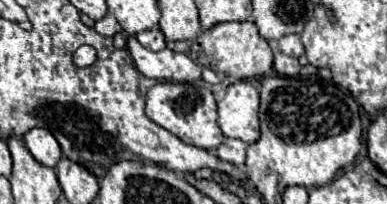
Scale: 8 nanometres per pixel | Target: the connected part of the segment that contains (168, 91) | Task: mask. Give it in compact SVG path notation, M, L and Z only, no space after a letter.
M156 83L146 93L146 115L194 147L216 149L224 141L224 135L216 123L216 101L206 87L200 87L196 91L196 87L190 83Z

